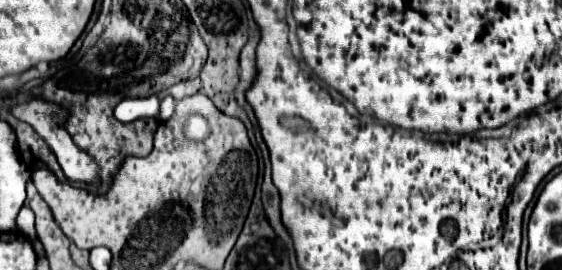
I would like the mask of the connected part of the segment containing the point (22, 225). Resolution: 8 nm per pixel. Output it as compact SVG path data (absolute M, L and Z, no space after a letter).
M22 207L18 217L16 217L16 227L20 233L24 233L30 241L36 241L38 235L36 235L36 227L34 227L34 213L28 209L28 207Z

